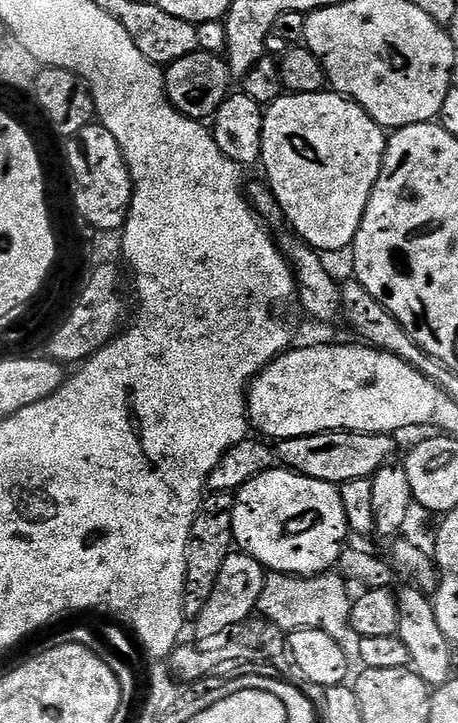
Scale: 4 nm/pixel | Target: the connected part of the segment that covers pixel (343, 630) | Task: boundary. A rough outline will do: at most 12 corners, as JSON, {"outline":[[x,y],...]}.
{"outline":[[340,574],[264,577],[258,612],[285,634],[343,641],[353,597]]}

